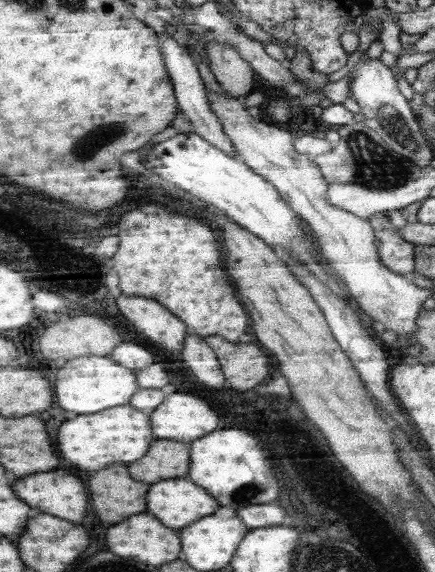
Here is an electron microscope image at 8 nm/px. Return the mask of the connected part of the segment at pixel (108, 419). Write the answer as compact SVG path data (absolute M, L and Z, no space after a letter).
M120 406L104 410L104 414L76 416L58 428L58 446L64 458L78 466L80 470L102 470L112 462L136 462L152 444L154 434L150 428L150 418L136 410L134 406Z

